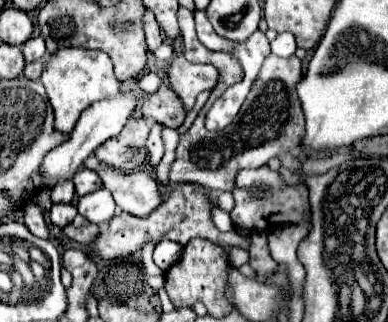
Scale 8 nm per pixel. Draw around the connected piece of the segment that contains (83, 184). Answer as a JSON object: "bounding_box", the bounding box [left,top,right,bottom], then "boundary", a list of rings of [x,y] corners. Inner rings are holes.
{"bounding_box":[74,169,102,195],"boundary":[[[80,169],[76,175],[74,175],[74,185],[76,185],[76,195],[88,195],[88,193],[92,193],[92,191],[96,191],[96,189],[102,189],[102,181],[100,181],[100,177],[94,173],[94,171],[90,171],[90,169]]]}

